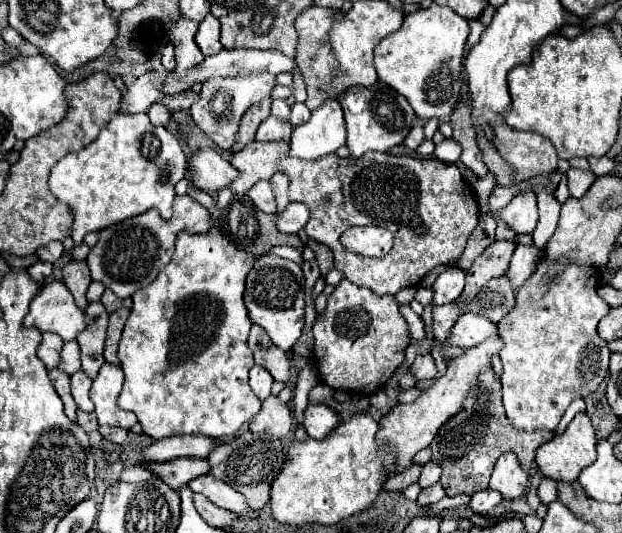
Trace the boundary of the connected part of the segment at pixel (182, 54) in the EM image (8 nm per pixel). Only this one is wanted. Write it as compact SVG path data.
M185 16L177 18L177 22L171 28L169 42L175 46L175 60L177 60L175 72L179 78L183 78L189 68L197 66L205 58L195 42L195 32L197 32L197 24L187 20Z

